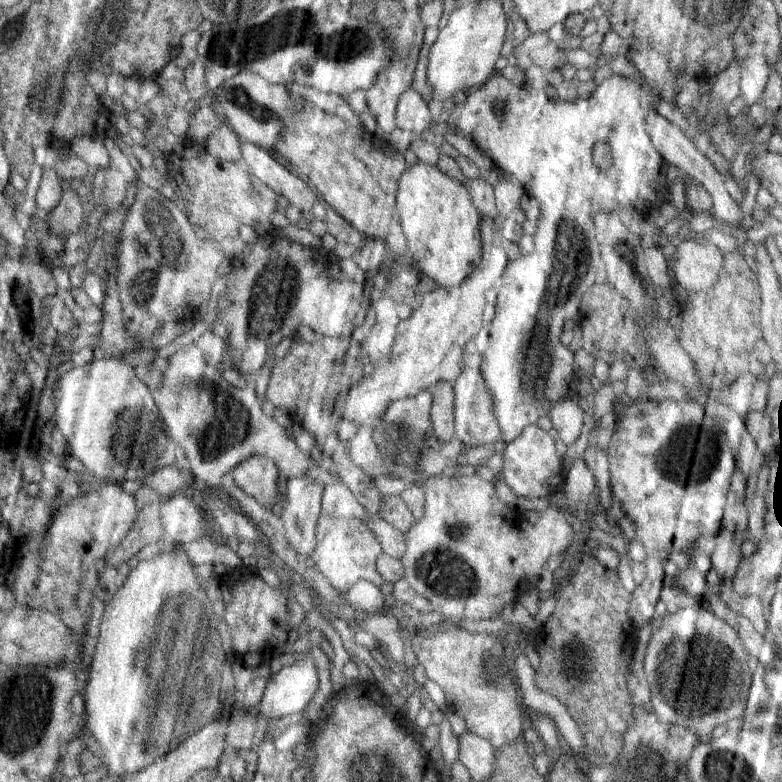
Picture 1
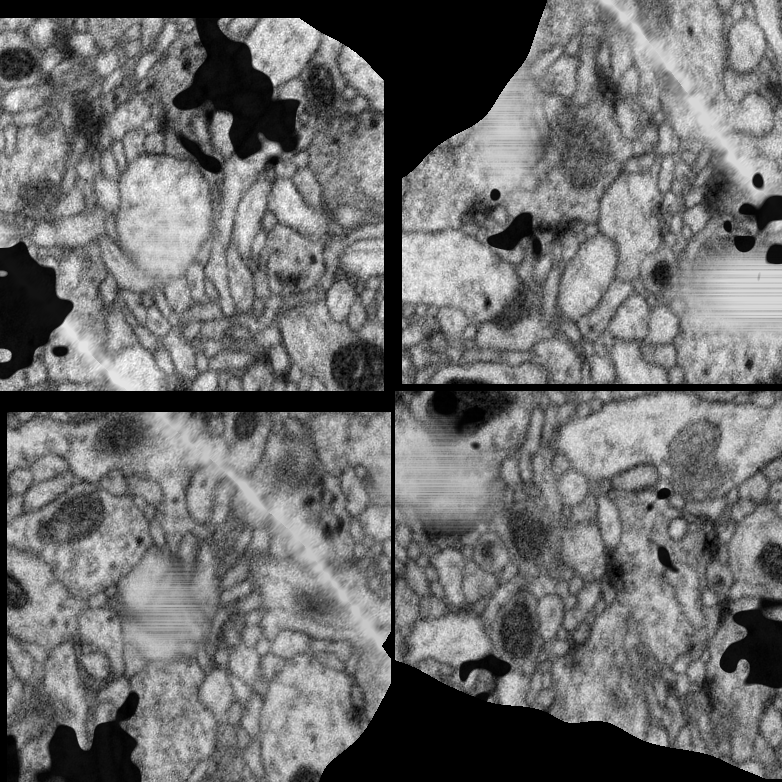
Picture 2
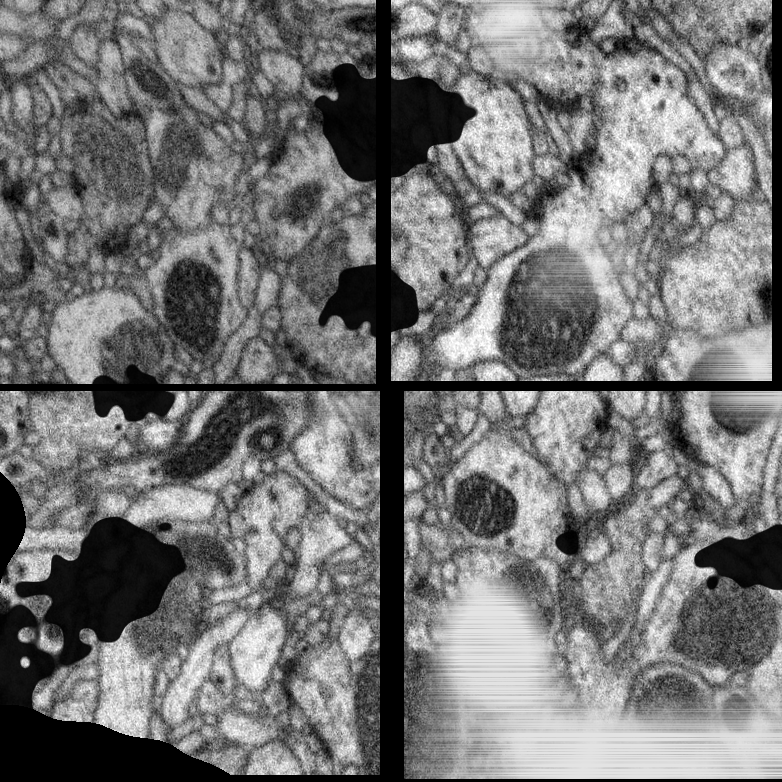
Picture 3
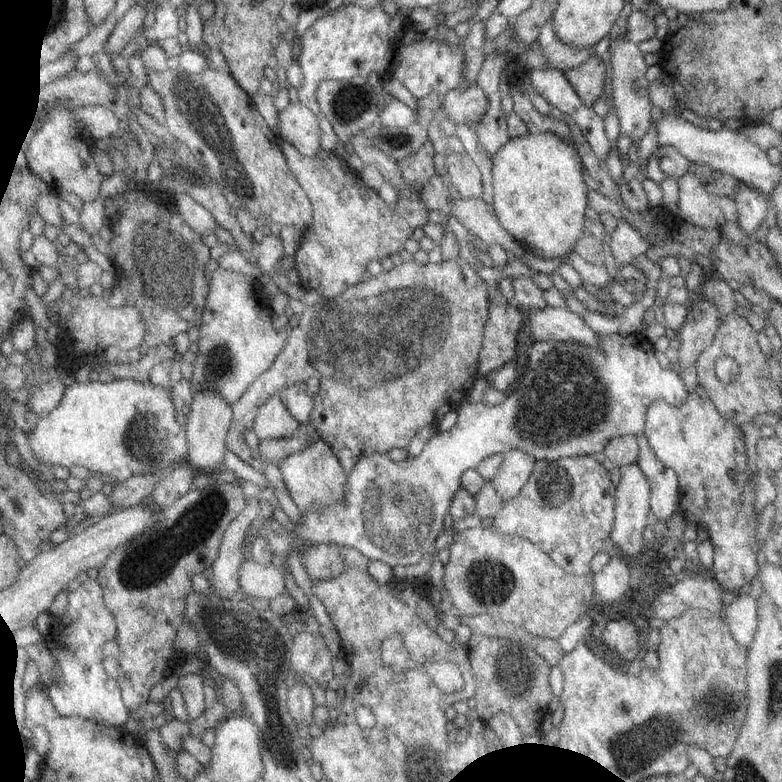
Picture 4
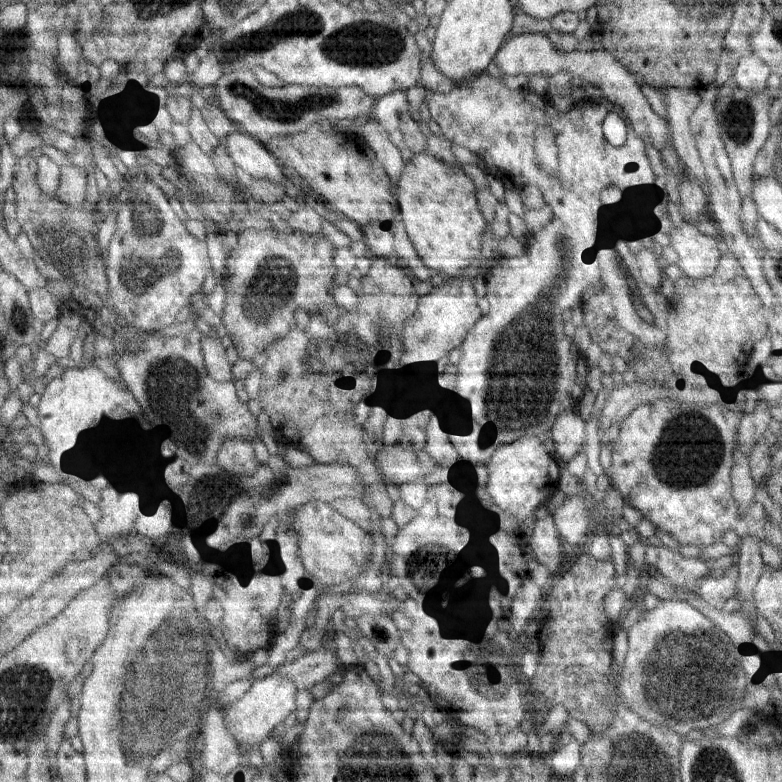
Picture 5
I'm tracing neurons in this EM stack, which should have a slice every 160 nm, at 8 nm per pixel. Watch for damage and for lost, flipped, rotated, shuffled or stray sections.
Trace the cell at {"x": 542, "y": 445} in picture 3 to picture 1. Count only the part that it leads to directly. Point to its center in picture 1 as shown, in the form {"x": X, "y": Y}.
{"x": 531, "y": 468}

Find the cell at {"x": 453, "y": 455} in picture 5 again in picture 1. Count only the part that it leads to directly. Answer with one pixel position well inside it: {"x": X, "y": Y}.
{"x": 441, "y": 418}

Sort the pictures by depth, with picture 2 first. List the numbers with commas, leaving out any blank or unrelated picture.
2, 4, 3, 5, 1

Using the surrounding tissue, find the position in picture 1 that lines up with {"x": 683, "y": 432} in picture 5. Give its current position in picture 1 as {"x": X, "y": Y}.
{"x": 683, "y": 432}

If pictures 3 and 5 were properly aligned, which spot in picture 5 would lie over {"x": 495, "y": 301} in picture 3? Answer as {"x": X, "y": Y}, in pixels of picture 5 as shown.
{"x": 456, "y": 374}

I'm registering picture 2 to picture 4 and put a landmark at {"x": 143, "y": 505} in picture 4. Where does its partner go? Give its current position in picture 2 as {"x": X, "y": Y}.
{"x": 483, "y": 362}

